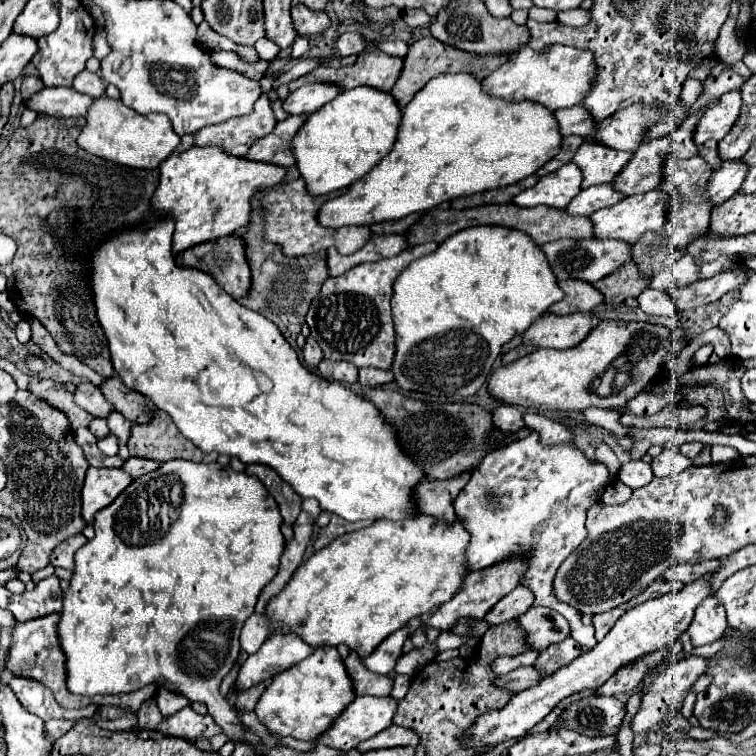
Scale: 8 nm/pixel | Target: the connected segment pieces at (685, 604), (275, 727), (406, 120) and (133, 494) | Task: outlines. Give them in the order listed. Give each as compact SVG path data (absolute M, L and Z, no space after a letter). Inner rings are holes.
M709 572L707 576L703 576L703 580L693 580L691 584L685 584L683 590L679 590L675 594L653 598L653 600L647 600L647 602L631 608L627 614L623 614L617 620L617 624L611 628L611 632L601 642L597 642L597 646L593 646L589 652L581 654L571 664L563 666L559 672L555 672L555 676L547 676L537 686L515 694L505 704L505 708L479 716L475 726L471 730L467 730L467 734L463 738L463 742L467 742L467 748L479 750L481 746L501 744L501 742L507 742L513 738L523 738L533 726L543 722L543 718L567 696L573 696L583 690L599 688L601 684L605 684L605 680L609 680L615 674L617 668L621 668L621 666L625 666L625 664L629 664L649 652L655 652L655 650L663 648L665 644L673 642L675 638L679 638L687 630L687 626L691 624L693 612L699 606L699 602L703 602L709 596L711 578L715 574L717 572Z
M317 648L309 658L271 680L255 706L255 714L271 732L313 742L321 732L331 728L335 716L339 716L353 698L355 692L351 692L351 680L347 680L347 670L337 648Z
M463 72L435 76L435 80L431 80L431 84L427 84L427 88L423 88L423 92L419 92L419 96L415 96L415 100L411 100L411 104L407 104L403 108L403 120L401 120L401 128L399 128L399 138L397 138L391 154L387 154L367 176L357 180L349 188L347 194L327 200L321 206L321 210L319 210L319 222L323 226L329 226L329 228L341 228L341 226L363 226L389 220L399 220L399 218L405 218L405 216L409 216L413 212L431 210L431 208L439 206L441 202L455 200L459 196L469 196L469 194L475 194L475 192L485 192L485 190L493 190L493 188L503 188L503 186L515 184L515 182L535 174L545 162L549 162L559 152L561 140L563 140L563 136L559 136L559 124L555 124L555 112L551 112L549 108L543 108L541 104L531 104L531 100L513 102L513 100L499 100L497 96L487 96L483 92L483 80L475 80L475 76L463 76Z
M169 460L169 462L161 462L159 468L155 468L155 472L147 472L135 478L125 488L125 492L121 492L109 506L101 508L95 514L95 522L93 522L95 538L89 540L85 546L81 546L75 554L75 572L69 590L63 594L63 610L59 622L59 640L67 656L67 688L73 694L95 696L95 694L133 692L151 682L165 684L175 688L183 696L187 696L191 702L205 702L209 714L223 728L229 740L247 742L243 738L243 728L237 718L237 712L231 710L225 696L219 694L219 684L223 676L233 668L239 656L241 650L239 632L243 628L243 622L255 612L255 600L259 598L259 592L263 590L265 584L269 584L275 578L279 570L279 560L285 548L281 524L283 518L279 514L275 498L267 492L267 488L259 478L247 476L245 472L233 472L229 466L219 466L217 462L203 464L191 460Z

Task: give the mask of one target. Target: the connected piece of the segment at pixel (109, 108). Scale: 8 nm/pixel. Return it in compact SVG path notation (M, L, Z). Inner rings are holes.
M107 96L97 98L89 112L87 124L81 130L77 144L91 152L93 156L105 158L109 162L129 166L129 168L143 168L143 170L157 170L163 160L167 160L179 146L181 136L171 128L171 122L163 114L141 116L135 110L127 108L121 100L111 100Z

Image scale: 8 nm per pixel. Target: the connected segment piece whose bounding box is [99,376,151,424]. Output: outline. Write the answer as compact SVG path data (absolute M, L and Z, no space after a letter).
M111 376L111 378L103 380L103 384L99 386L99 390L115 406L115 410L121 412L127 420L143 424L143 422L147 422L151 418L151 410L147 408L145 398L139 392L129 390L119 380L119 376Z

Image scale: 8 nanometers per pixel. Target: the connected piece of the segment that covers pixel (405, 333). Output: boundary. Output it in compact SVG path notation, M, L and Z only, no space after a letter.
M473 226L473 228L465 228L463 232L449 236L443 244L439 244L439 248L433 254L413 260L395 280L393 292L395 294L391 300L391 308L393 308L393 324L395 324L395 332L397 332L397 352L395 352L391 370L395 372L395 382L405 390L425 392L435 398L447 398L447 400L451 396L457 400L473 396L485 384L487 376L491 374L491 366L493 366L495 358L501 354L501 346L505 342L509 342L515 334L523 334L535 322L535 318L543 316L551 308L551 304L563 300L563 290L559 288L557 278L549 266L547 256L543 256L541 246L531 244L531 236L523 236L523 232L515 232L511 228L499 228L499 226Z

